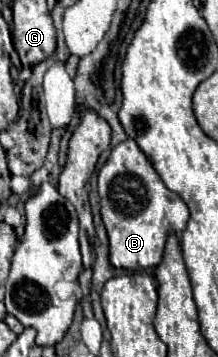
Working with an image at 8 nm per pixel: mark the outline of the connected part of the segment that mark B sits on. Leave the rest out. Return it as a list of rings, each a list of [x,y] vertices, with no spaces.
[[[131,138],[117,144],[99,168],[99,196],[101,218],[111,244],[109,260],[115,268],[145,270],[157,266],[163,258],[169,232],[183,232],[189,220],[189,208],[183,198],[163,184],[149,158]]]

